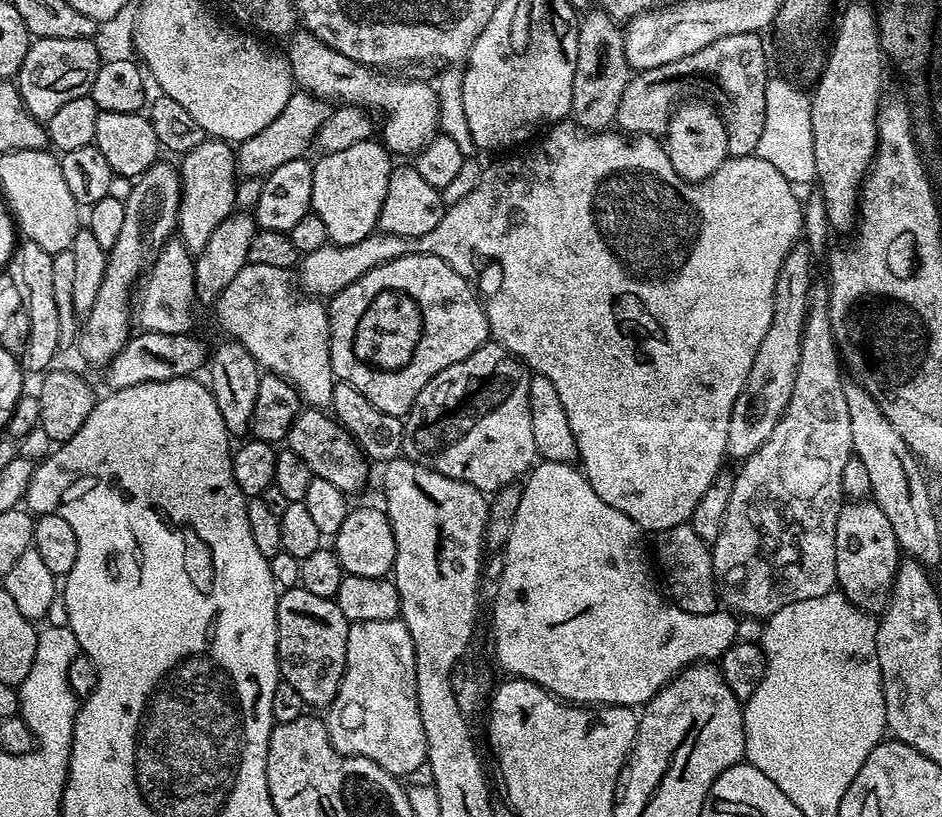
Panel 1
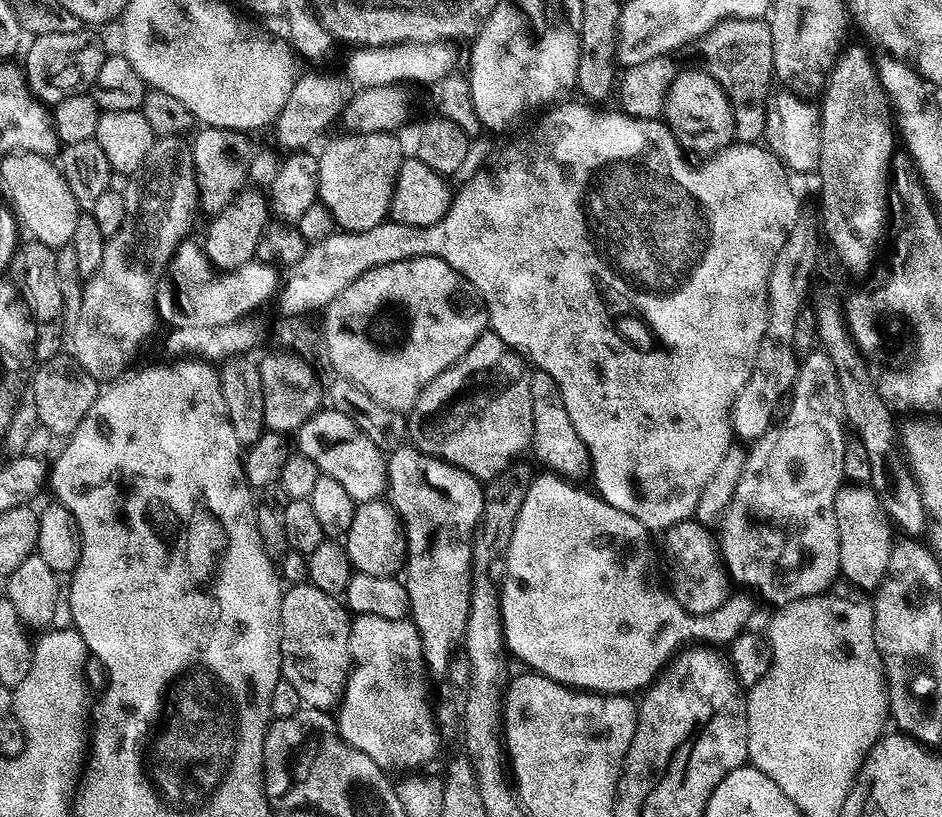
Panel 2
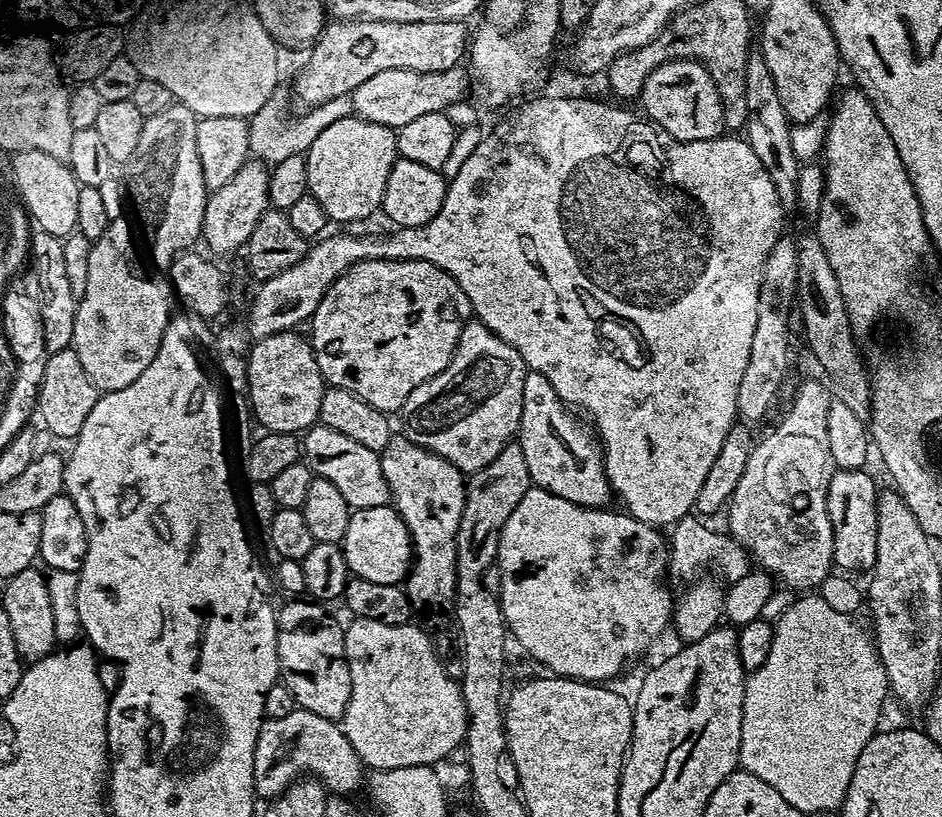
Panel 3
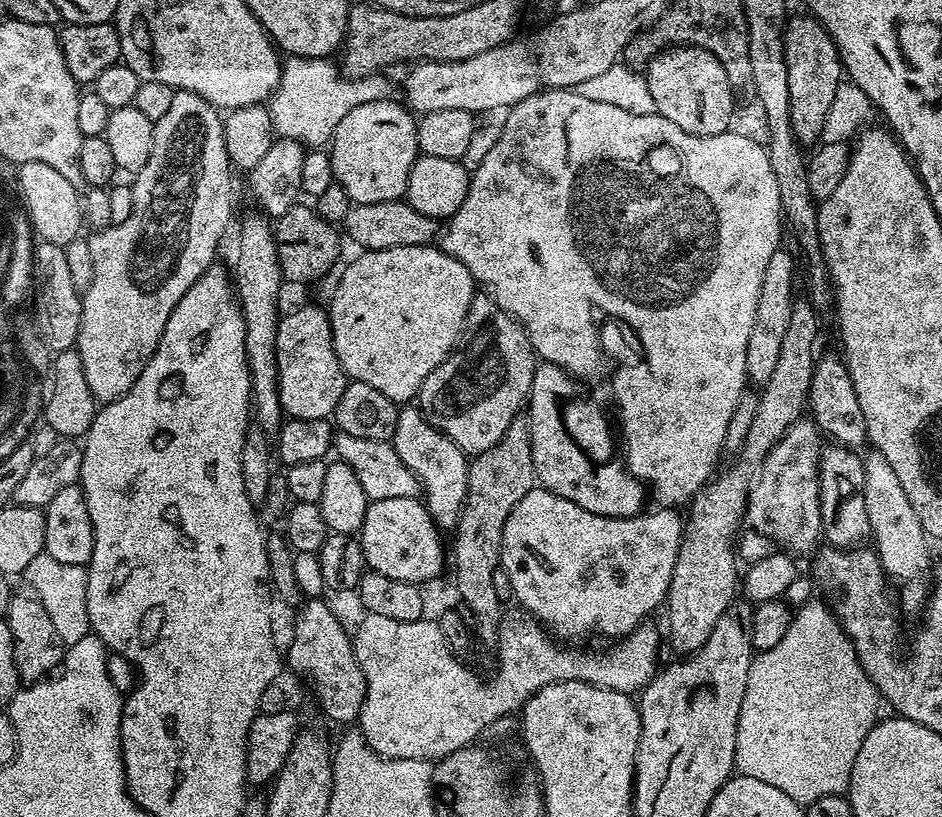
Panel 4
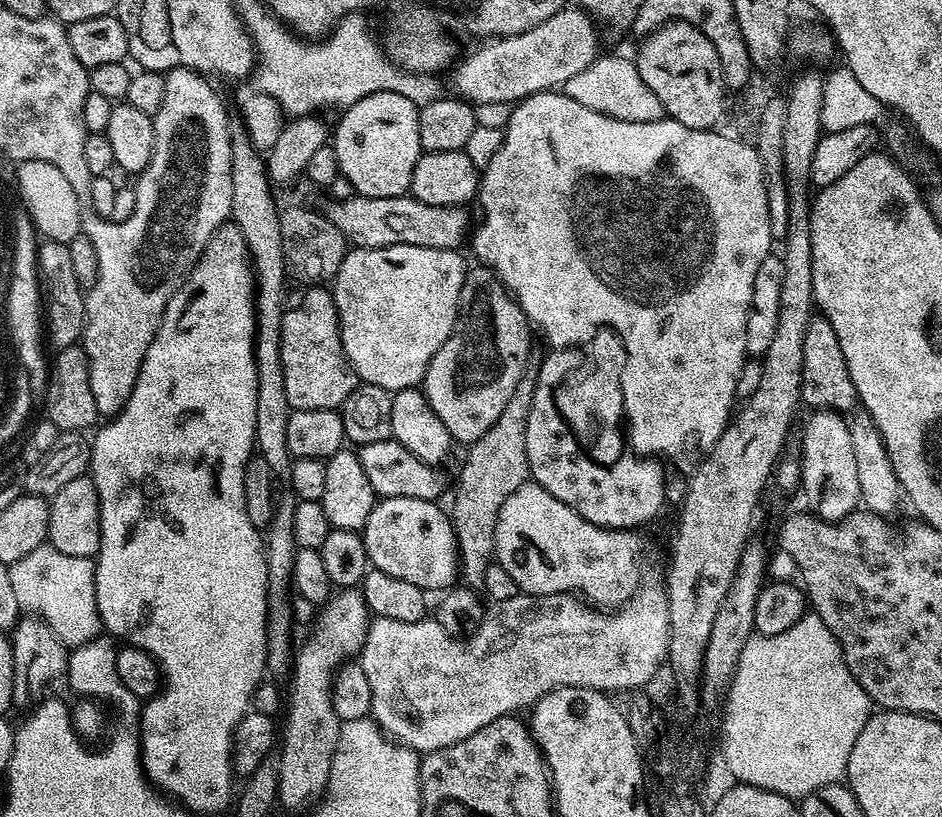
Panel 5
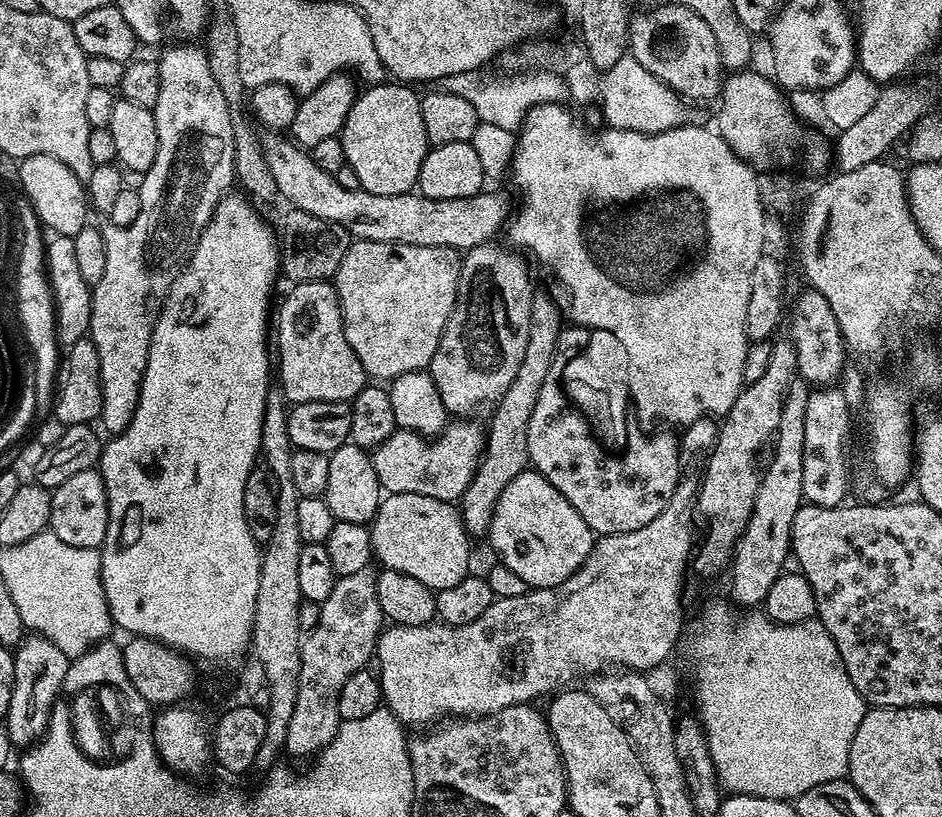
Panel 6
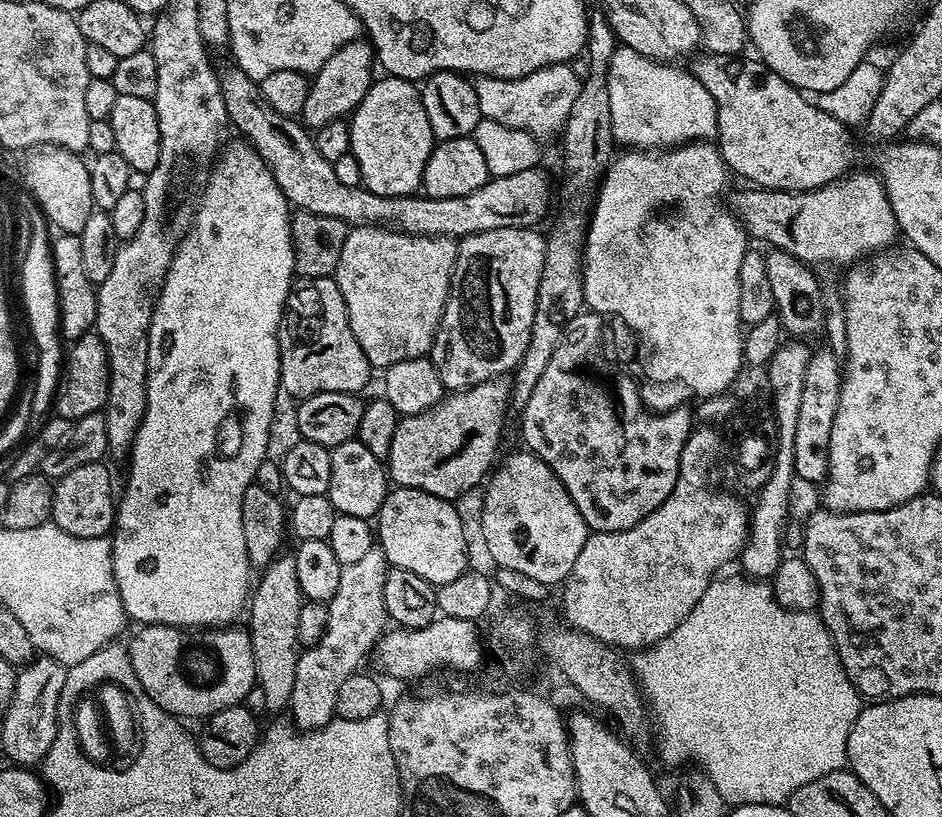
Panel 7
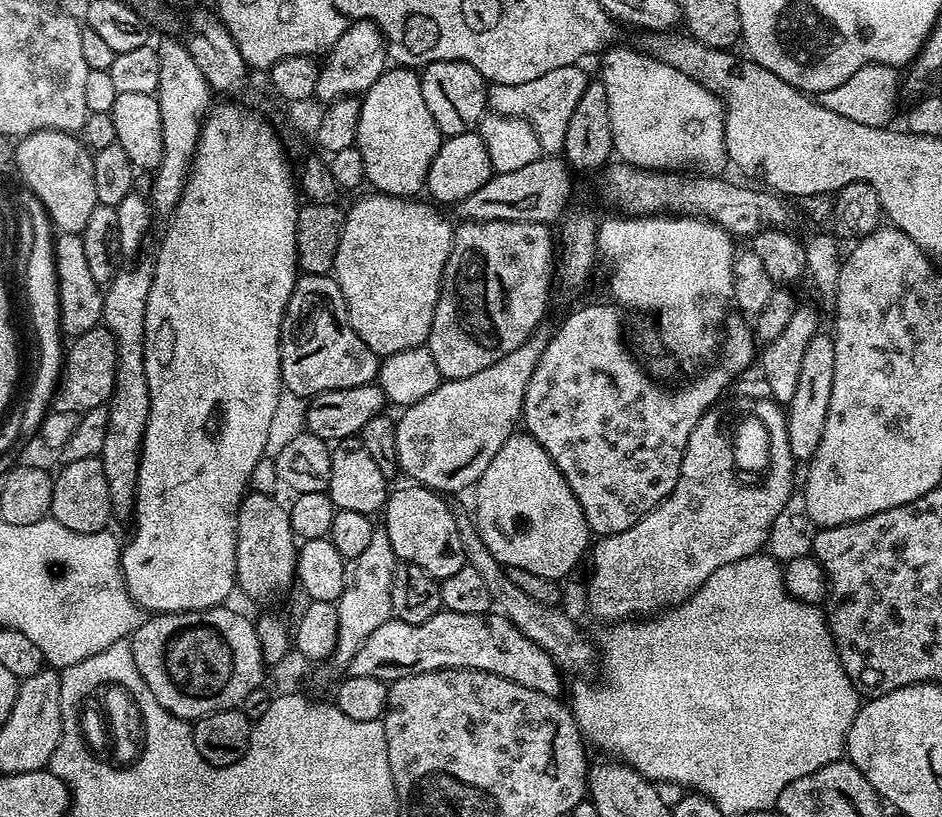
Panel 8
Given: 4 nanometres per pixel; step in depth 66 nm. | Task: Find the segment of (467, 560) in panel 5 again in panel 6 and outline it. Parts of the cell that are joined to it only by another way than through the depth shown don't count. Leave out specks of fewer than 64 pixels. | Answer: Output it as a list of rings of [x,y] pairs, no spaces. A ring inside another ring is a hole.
[[[533,295],[530,338],[527,339],[522,363],[518,366],[518,374],[514,374],[514,382],[511,382],[506,388],[506,394],[502,394],[492,408],[494,409],[492,421],[487,421],[486,424],[486,439],[484,450],[480,453],[480,465],[476,468],[470,486],[466,486],[464,495],[458,501],[460,516],[464,519],[469,537],[483,537],[487,533],[494,514],[494,506],[502,490],[506,490],[506,486],[510,486],[510,482],[514,482],[514,478],[518,478],[518,474],[522,474],[529,467],[530,414],[534,414],[534,405],[538,403],[538,394],[542,394],[543,382],[552,372],[559,338],[566,328],[563,319],[565,320],[565,317],[562,315],[561,305],[559,308],[548,296]]]

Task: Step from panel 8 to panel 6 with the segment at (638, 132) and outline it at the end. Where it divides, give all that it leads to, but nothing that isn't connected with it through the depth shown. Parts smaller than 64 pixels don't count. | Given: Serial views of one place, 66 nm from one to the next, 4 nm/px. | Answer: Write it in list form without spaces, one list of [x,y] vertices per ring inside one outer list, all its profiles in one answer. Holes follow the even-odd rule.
[[[625,54],[620,61],[615,62],[608,71],[603,73],[604,81],[600,84],[599,107],[603,111],[603,119],[613,128],[634,130],[635,132],[668,132],[672,128],[679,128],[685,123],[685,101],[666,82],[654,78],[650,70],[646,70],[630,54]]]

